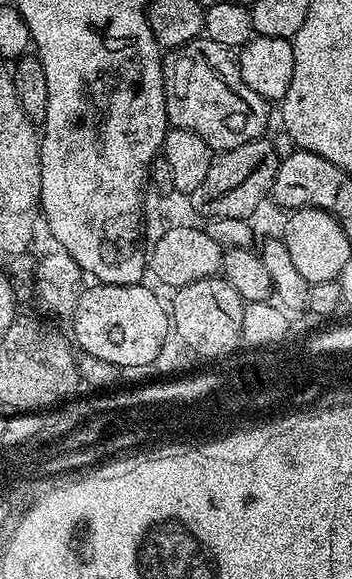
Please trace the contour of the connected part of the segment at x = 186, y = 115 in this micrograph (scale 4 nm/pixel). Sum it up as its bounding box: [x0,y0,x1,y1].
[163,35,269,151]

